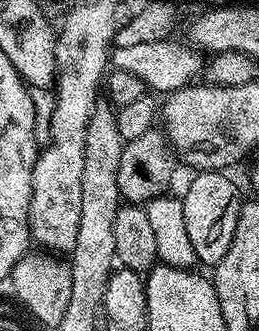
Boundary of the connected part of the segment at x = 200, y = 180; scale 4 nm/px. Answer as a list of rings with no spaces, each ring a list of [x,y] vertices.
[[[201,170],[189,184],[185,196],[180,197],[183,206],[183,223],[187,225],[187,234],[191,238],[191,247],[198,261],[203,265],[216,266],[231,247],[231,238],[235,238],[235,222],[239,222],[239,210],[243,195],[237,189],[235,181],[221,170]]]

